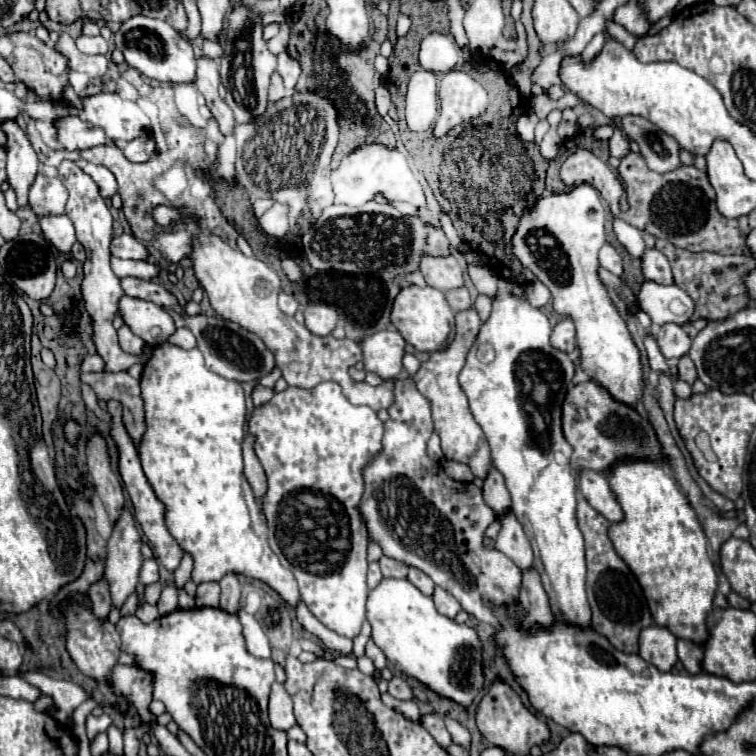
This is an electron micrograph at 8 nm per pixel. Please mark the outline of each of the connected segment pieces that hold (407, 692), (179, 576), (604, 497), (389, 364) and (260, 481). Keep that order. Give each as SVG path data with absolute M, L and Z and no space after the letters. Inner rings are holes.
M394 676L390 682L388 682L388 692L398 698L398 700L412 700L412 688L410 684L402 678L402 676Z
M184 552L182 560L180 560L180 566L174 570L174 580L176 580L178 588L182 588L190 580L192 568L194 568L194 558L188 552Z
M582 468L578 472L578 490L586 498L586 502L604 518L608 518L610 522L622 520L620 504L616 502L616 496L612 494L608 480L600 472Z
M382 330L360 340L362 362L366 372L374 372L384 380L392 380L402 372L404 338L396 330Z
M246 436L246 440L244 440L244 474L250 482L256 498L262 498L264 490L266 490L266 480L264 480L262 466L258 464L258 458L254 456L254 450L252 450L252 436Z

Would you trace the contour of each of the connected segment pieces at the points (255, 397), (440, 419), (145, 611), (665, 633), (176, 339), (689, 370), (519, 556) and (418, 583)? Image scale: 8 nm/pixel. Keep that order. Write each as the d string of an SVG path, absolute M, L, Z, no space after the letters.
M256 384L254 390L252 390L252 402L254 402L254 406L266 404L272 396L274 396L274 388L266 388L262 384Z
M474 308L456 312L454 340L448 344L448 348L432 352L430 358L426 362L422 362L420 370L414 376L414 382L420 390L420 394L426 396L430 402L432 418L434 418L434 430L438 432L438 436L442 440L444 456L448 460L468 464L472 468L474 476L486 478L488 466L490 466L490 448L488 448L488 442L486 442L482 428L478 426L478 422L474 420L474 416L470 412L468 398L466 398L466 394L458 382L458 372L462 370L462 366L466 362L466 354L468 354L468 350L476 338L478 328L480 328L480 318L478 318L478 312Z
M146 602L140 604L140 608L136 610L136 614L140 614L142 622L150 622L150 620L156 620L156 618L160 616L158 608L156 608L156 606L150 606L150 604L146 604Z
M652 624L640 632L640 652L646 662L654 664L658 670L670 670L676 656L676 636L658 624Z
M178 328L178 330L168 338L168 342L174 344L174 346L180 346L180 348L184 348L184 350L196 346L196 338L194 338L194 334L192 334L188 328Z
M684 354L680 360L678 360L678 378L692 384L696 380L696 368L694 368L694 362L690 360L688 354Z
M512 510L504 512L500 522L502 522L502 530L496 538L496 548L500 552L504 552L512 562L516 562L518 568L522 568L522 570L530 568L532 560L534 560L532 546L522 530L522 524L518 522L518 518L514 516Z
M410 568L408 570L408 580L426 596L432 596L432 590L434 590L434 582L418 568Z

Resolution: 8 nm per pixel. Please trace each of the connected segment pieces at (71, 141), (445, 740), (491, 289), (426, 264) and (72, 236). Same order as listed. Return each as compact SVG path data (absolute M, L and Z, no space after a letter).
M62 118L56 122L58 126L58 140L64 148L68 150L86 150L86 148L92 148L92 146L98 146L98 144L114 144L114 140L106 136L106 132L102 128L94 128L90 126L88 122L82 122L80 118Z
M426 714L426 716L420 718L420 724L432 734L432 738L434 738L442 748L448 748L448 746L452 744L452 738L450 738L450 734L448 734L448 730L446 730L446 726L444 726L442 716L438 716L438 714Z
M468 264L468 276L474 282L478 292L494 298L498 278L494 276L494 272L490 268L484 268L484 266L478 266L478 264Z
M424 254L420 260L420 272L428 286L438 290L450 290L462 286L462 268L456 258Z
M66 214L62 216L38 216L38 224L44 232L44 236L64 254L70 254L74 242L76 242L76 232Z

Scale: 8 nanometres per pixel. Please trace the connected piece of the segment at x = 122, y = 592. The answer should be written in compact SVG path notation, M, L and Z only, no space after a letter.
M124 506L112 528L112 536L108 538L108 558L104 566L104 574L112 592L112 604L118 608L136 590L142 566L140 546L142 542L134 518Z

